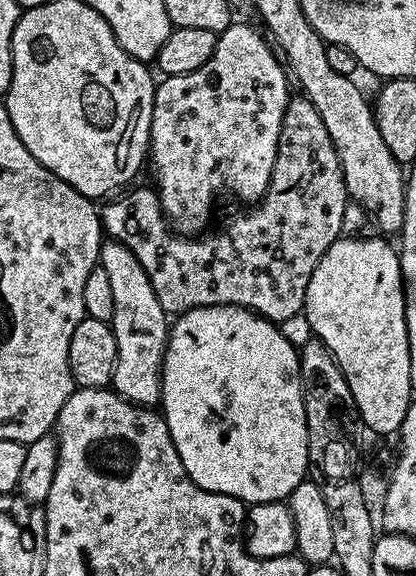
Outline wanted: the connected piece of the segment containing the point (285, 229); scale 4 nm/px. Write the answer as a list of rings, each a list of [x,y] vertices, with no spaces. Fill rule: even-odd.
[[[303,96],[288,99],[276,145],[274,168],[264,197],[249,209],[252,211],[245,218],[230,219],[217,234],[177,234],[160,209],[155,189],[148,187],[147,190],[140,186],[131,190],[124,192],[129,194],[116,196],[121,198],[108,200],[113,202],[103,203],[105,206],[99,211],[102,230],[111,241],[121,242],[134,254],[138,264],[142,264],[146,276],[150,276],[150,288],[154,288],[154,296],[158,296],[158,304],[162,304],[165,314],[179,316],[203,306],[241,306],[277,324],[285,324],[303,311],[310,276],[318,260],[322,260],[326,248],[341,237],[342,212],[346,212],[350,204],[330,132],[326,132],[326,124],[322,124],[318,108],[314,108],[309,98]]]

